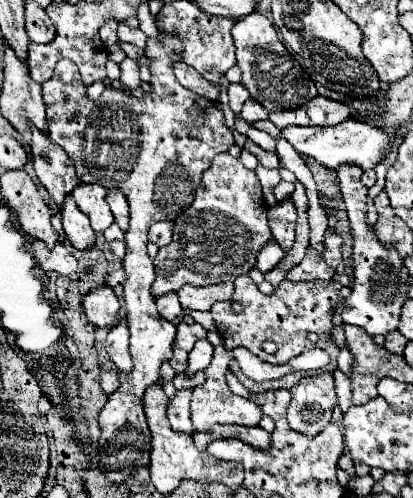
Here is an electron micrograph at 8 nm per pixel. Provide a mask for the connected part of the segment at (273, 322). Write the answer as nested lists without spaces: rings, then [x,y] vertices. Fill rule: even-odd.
[[[248,274],[238,276],[234,282],[234,296],[232,300],[240,302],[244,306],[242,314],[234,314],[230,308],[230,302],[216,302],[212,306],[212,316],[216,322],[218,332],[224,338],[224,348],[232,350],[238,346],[248,348],[252,354],[262,358],[270,364],[286,364],[294,356],[312,350],[316,346],[330,352],[330,364],[326,370],[336,370],[336,358],[338,358],[338,346],[332,342],[332,306],[340,298],[342,286],[338,282],[290,282],[282,280],[274,294],[262,294],[252,278]],[[266,340],[272,340],[278,350],[276,354],[266,354],[262,350],[262,344]]]

